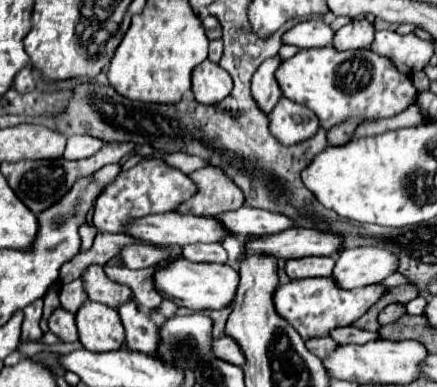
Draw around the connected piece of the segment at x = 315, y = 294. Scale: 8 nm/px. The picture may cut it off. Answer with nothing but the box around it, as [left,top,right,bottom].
[274,278,388,340]

